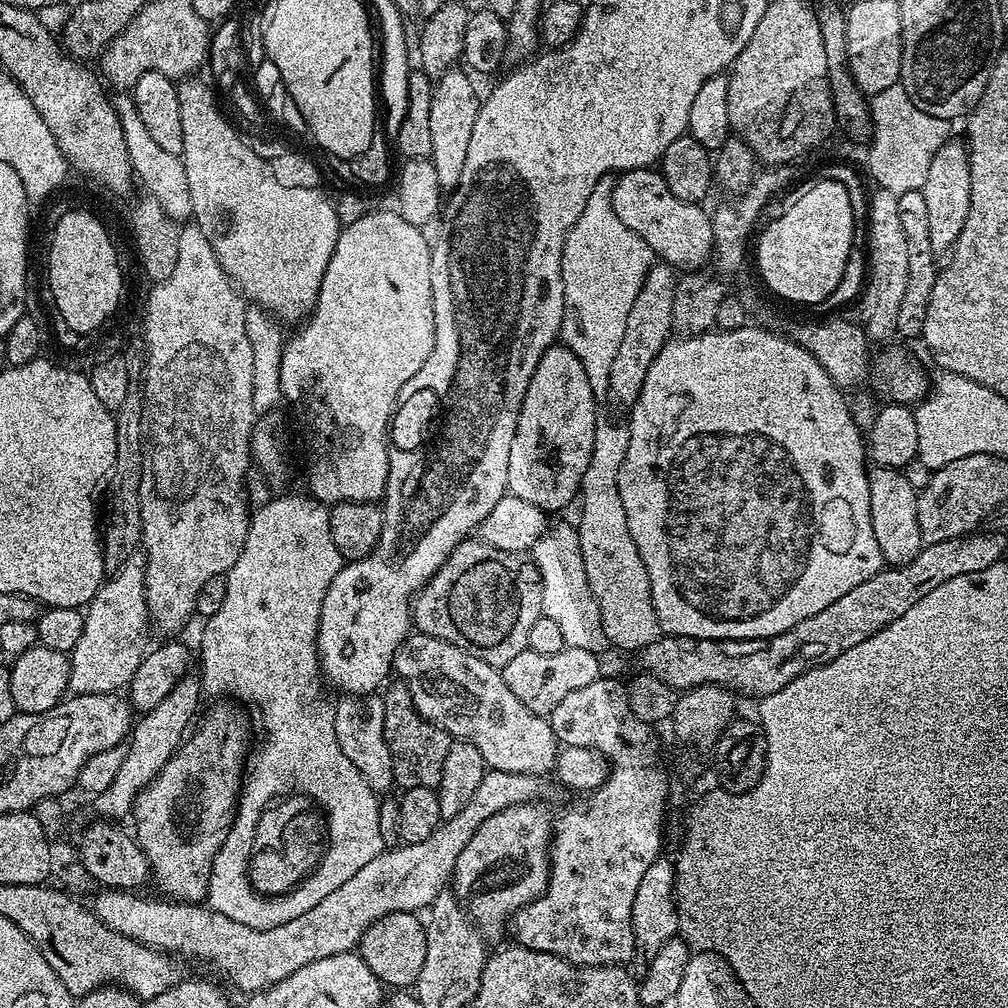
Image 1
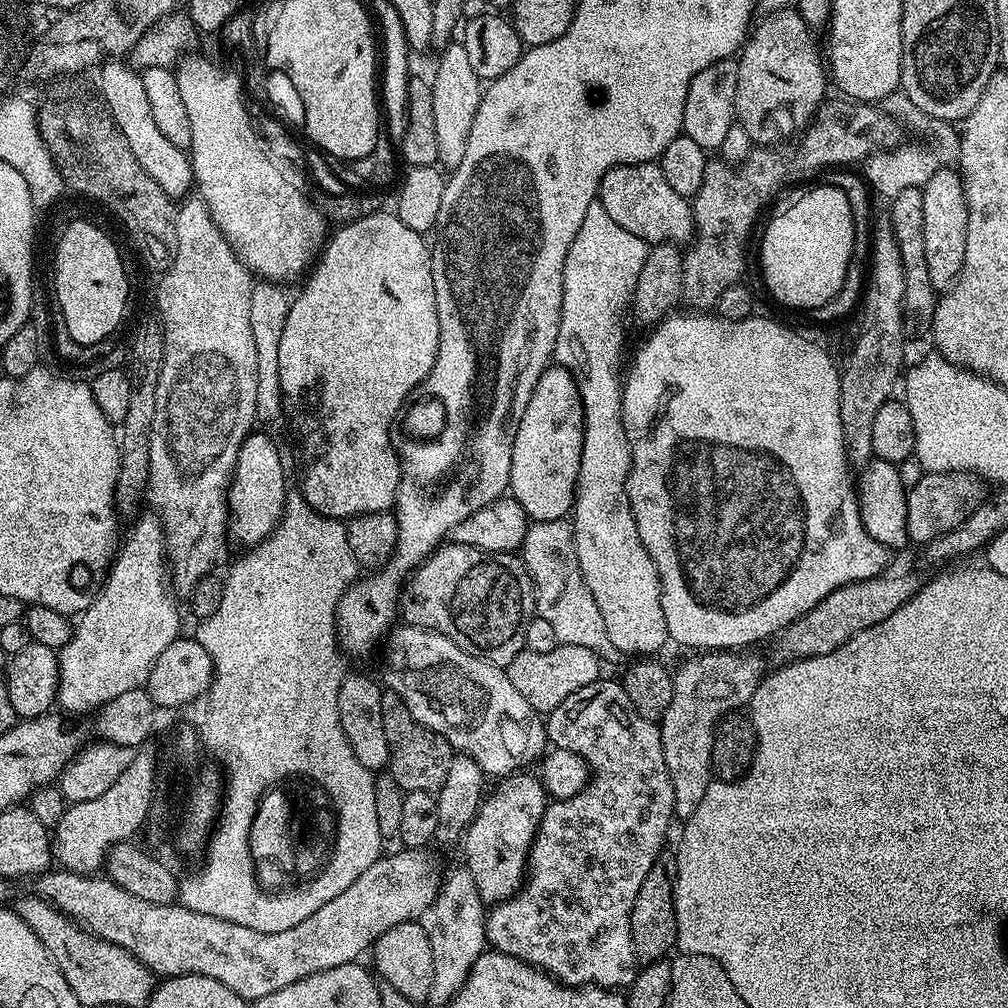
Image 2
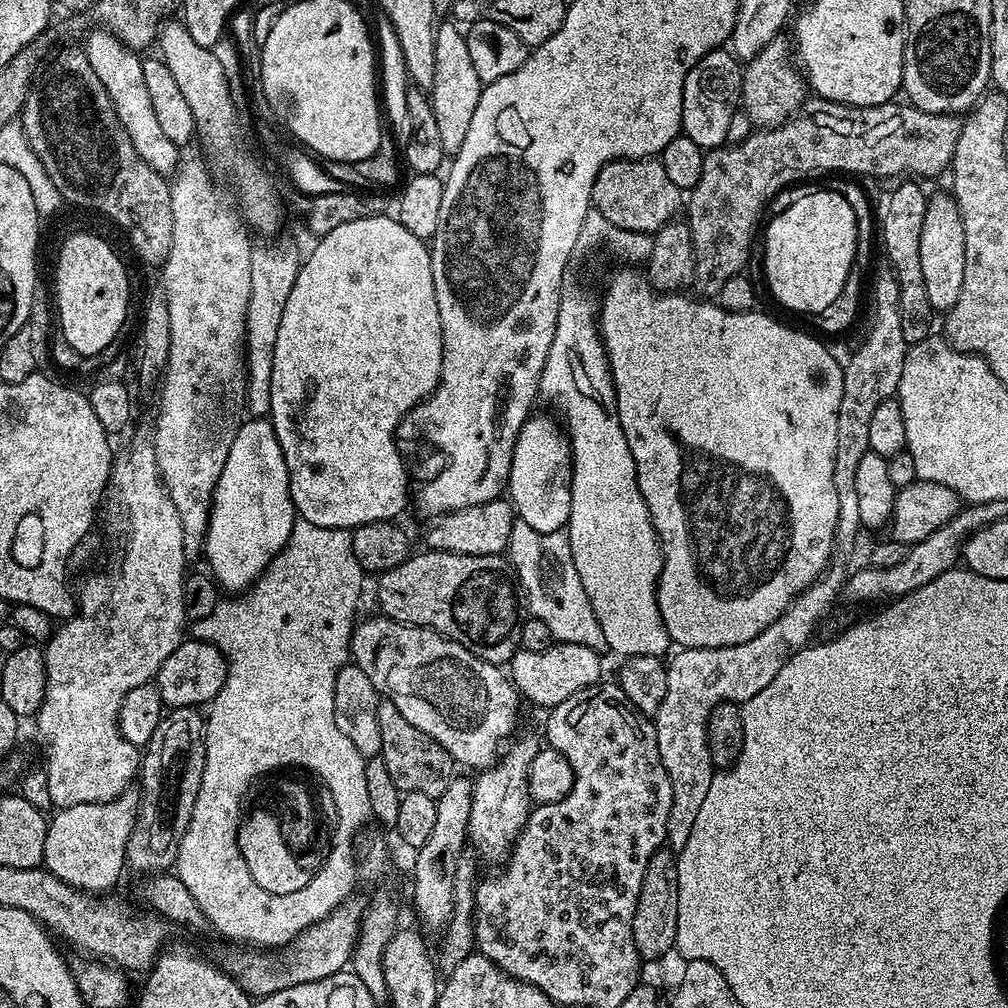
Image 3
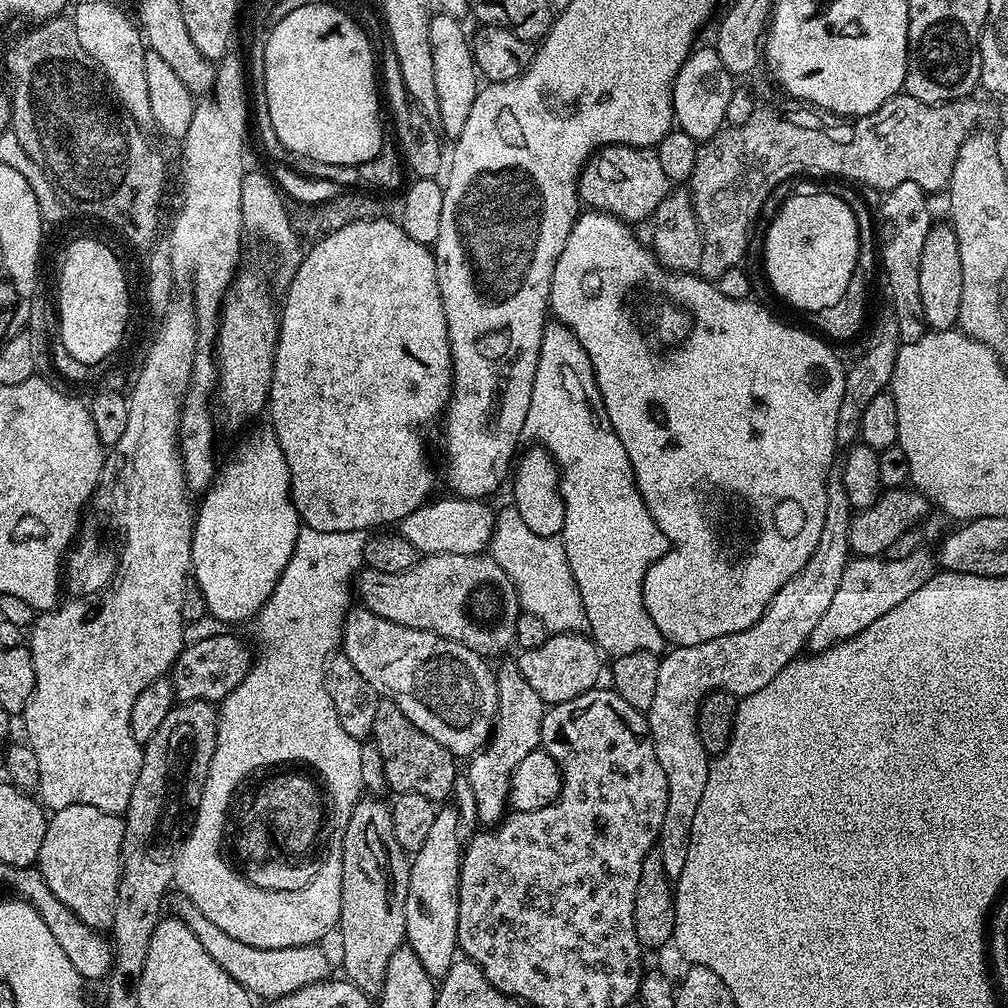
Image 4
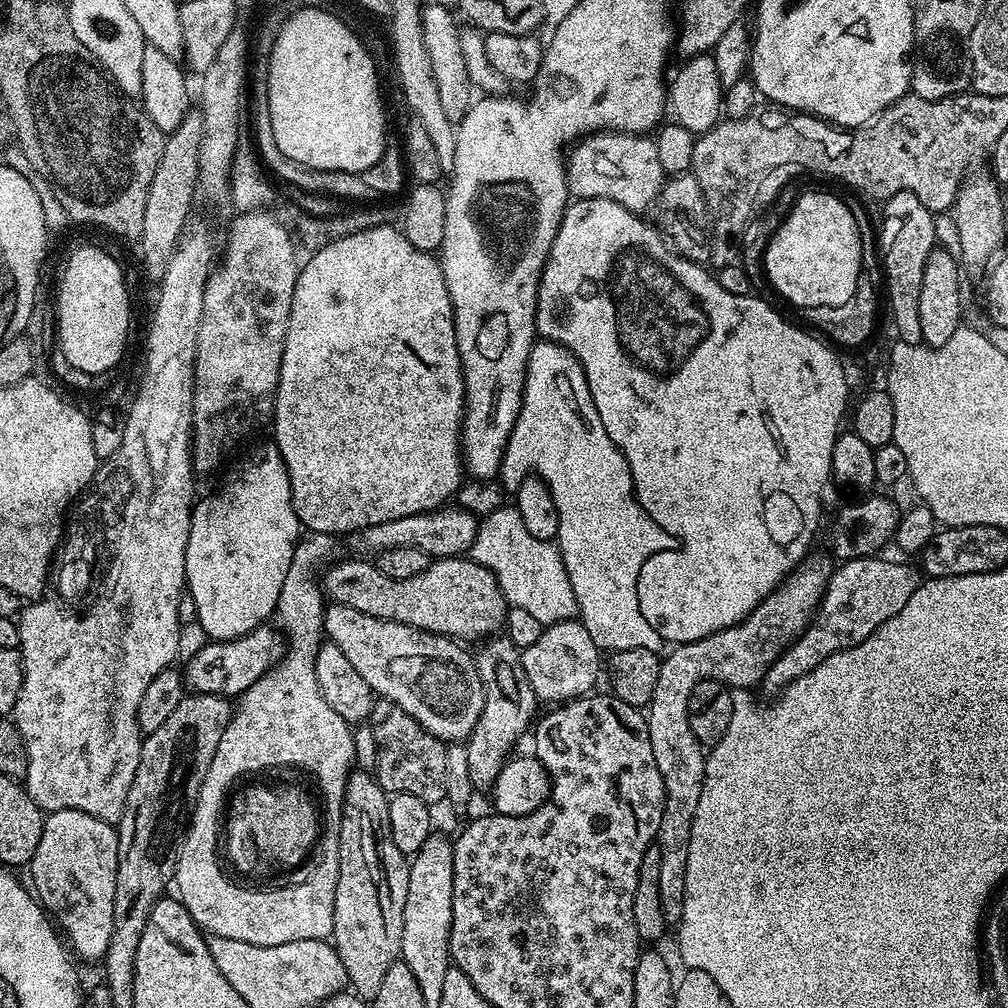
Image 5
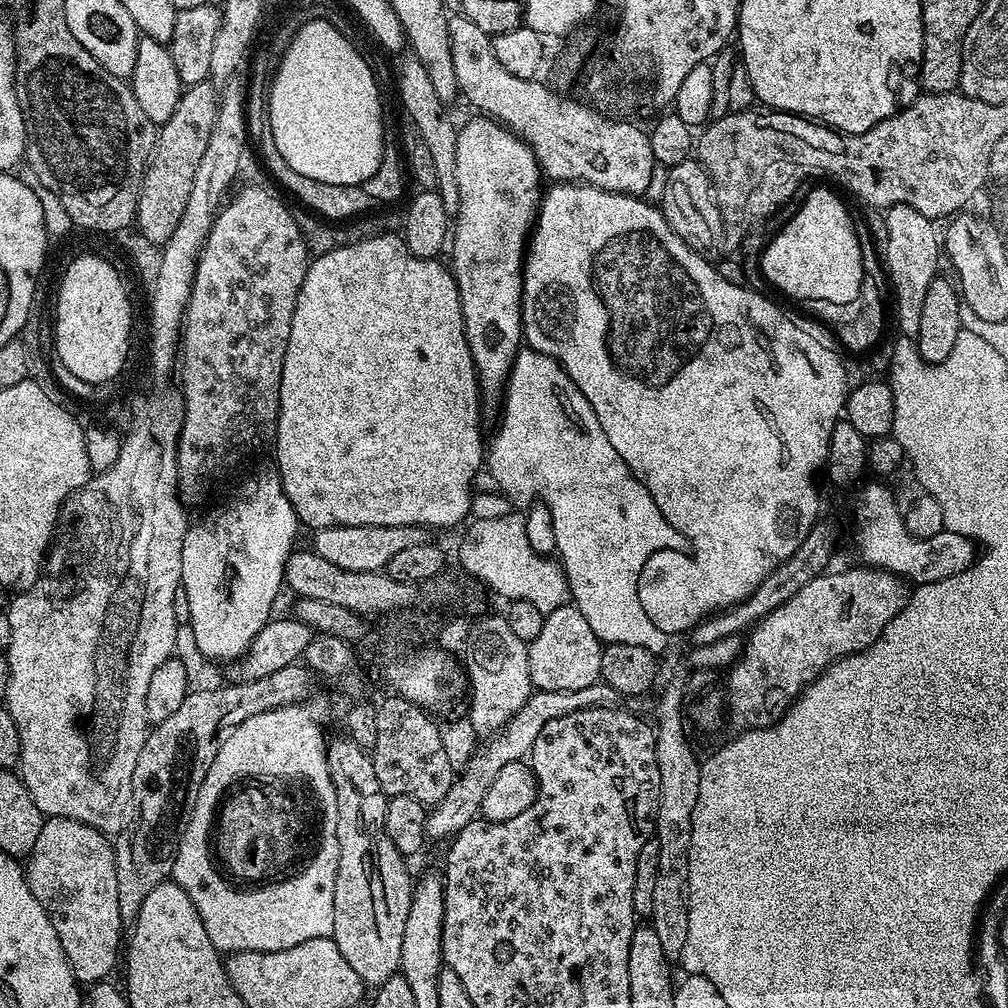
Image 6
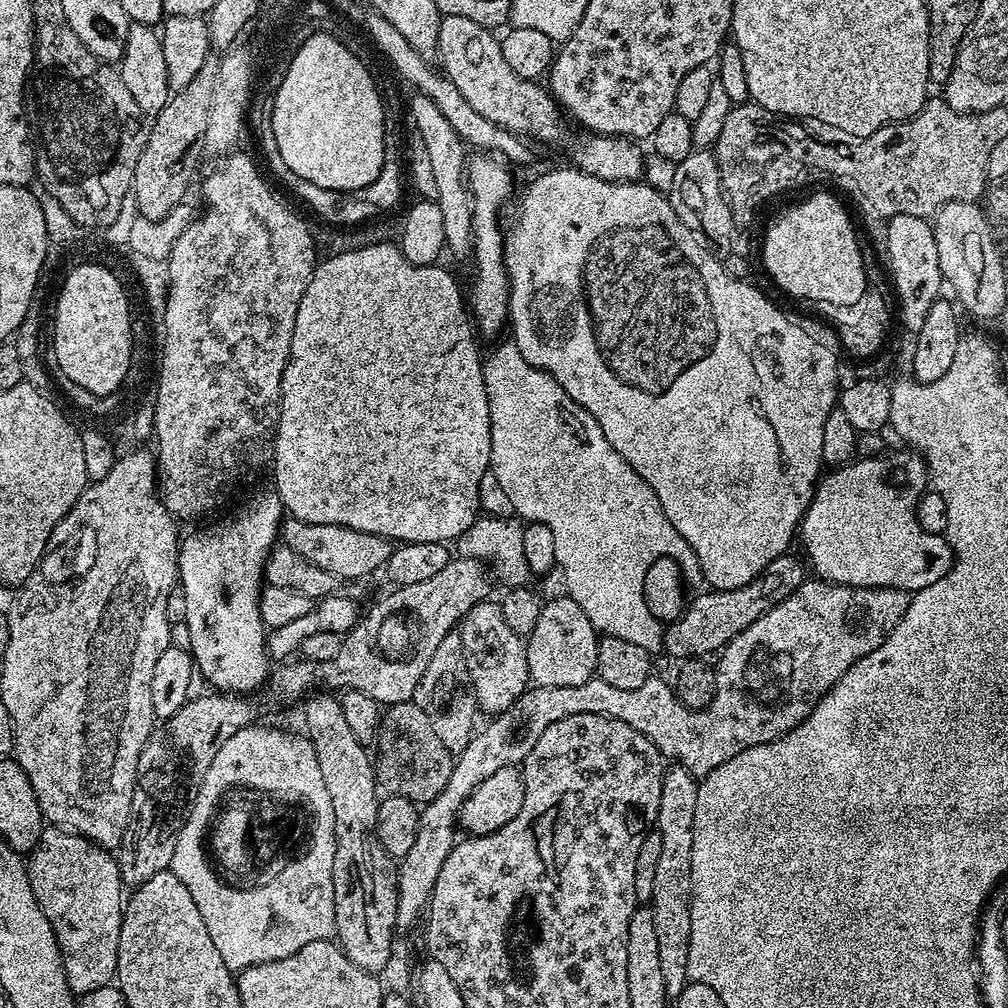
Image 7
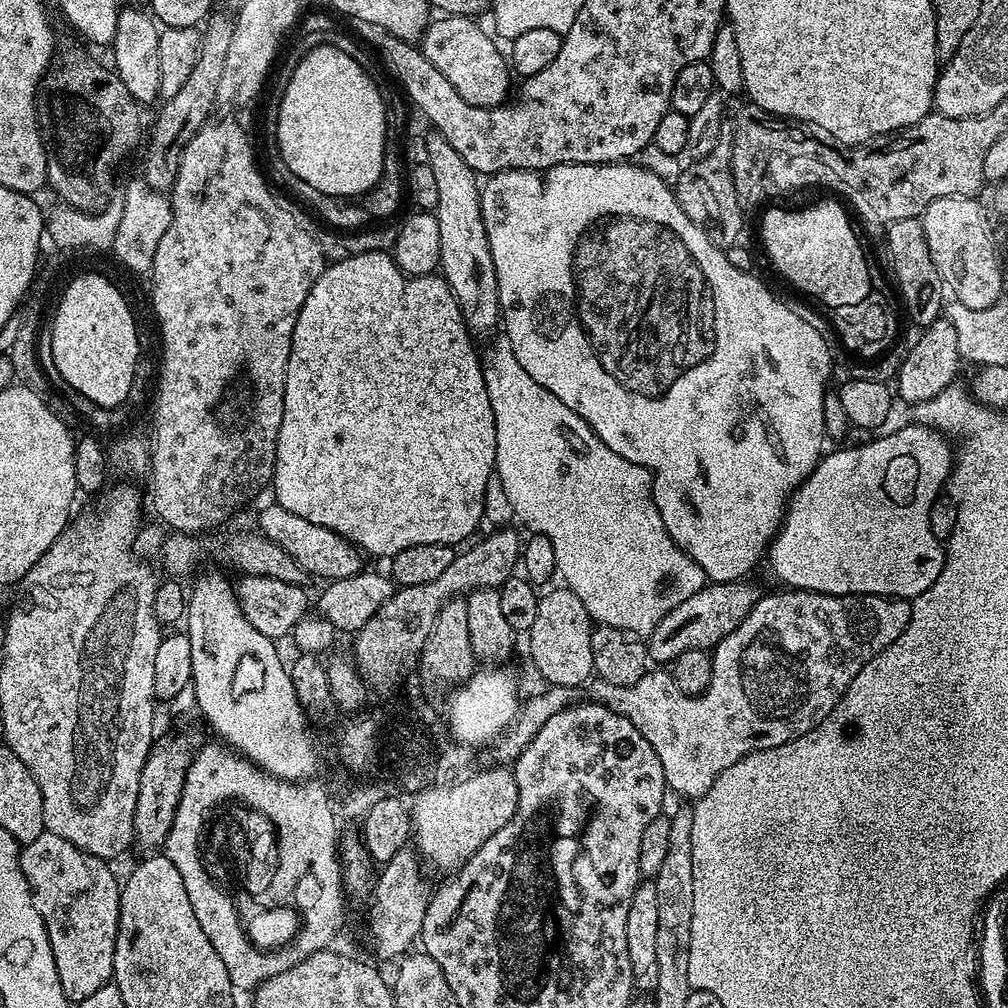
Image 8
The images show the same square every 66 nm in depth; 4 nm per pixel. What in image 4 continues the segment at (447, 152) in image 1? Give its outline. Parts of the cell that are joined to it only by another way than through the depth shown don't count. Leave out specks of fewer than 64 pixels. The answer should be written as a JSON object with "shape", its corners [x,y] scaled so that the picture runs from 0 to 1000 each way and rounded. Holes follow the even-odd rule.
{"shape":[[[434,11],[427,22],[427,50],[431,50],[431,81],[435,81],[435,127],[445,137],[458,133],[462,126],[462,117],[466,114],[466,105],[470,105],[470,97],[474,90],[472,63],[468,57],[466,36],[463,31],[460,33],[460,27],[457,21],[446,18],[446,14],[438,11]]]}

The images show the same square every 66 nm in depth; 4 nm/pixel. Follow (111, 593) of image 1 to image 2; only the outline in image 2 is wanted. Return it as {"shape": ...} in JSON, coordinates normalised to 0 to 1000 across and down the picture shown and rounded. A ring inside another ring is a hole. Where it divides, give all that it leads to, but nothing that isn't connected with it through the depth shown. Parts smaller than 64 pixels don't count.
{"shape":[[[140,511],[130,521],[133,530],[125,530],[131,535],[131,546],[121,554],[119,565],[129,562],[131,573],[110,575],[105,572],[102,579],[113,585],[113,593],[109,593],[111,599],[101,601],[105,609],[101,609],[101,605],[99,609],[91,609],[97,605],[87,603],[79,608],[69,637],[59,644],[60,676],[56,692],[59,701],[67,706],[94,707],[105,696],[117,692],[117,688],[146,680],[157,649],[161,649],[161,645],[180,630],[176,592],[169,582],[163,524],[154,511],[146,511]]]}

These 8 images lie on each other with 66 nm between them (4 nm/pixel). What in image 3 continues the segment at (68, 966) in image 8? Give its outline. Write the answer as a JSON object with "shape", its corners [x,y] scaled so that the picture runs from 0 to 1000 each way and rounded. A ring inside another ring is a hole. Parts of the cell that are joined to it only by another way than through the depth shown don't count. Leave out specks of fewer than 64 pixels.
{"shape":[[[130,780],[109,796],[59,803],[57,810],[48,813],[43,860],[79,885],[110,886],[107,884],[118,875],[119,864],[125,861],[123,844],[138,802],[139,787]]]}

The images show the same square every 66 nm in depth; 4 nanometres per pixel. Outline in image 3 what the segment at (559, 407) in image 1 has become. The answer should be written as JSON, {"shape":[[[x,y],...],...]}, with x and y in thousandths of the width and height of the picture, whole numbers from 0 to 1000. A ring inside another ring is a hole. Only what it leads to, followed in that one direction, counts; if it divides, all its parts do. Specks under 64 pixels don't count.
{"shape":[[[525,412],[518,423],[514,435],[510,438],[506,470],[502,481],[502,492],[511,511],[522,522],[538,529],[554,528],[563,521],[565,514],[565,498],[567,497],[567,443],[563,441],[561,426],[552,421],[544,413]]]}

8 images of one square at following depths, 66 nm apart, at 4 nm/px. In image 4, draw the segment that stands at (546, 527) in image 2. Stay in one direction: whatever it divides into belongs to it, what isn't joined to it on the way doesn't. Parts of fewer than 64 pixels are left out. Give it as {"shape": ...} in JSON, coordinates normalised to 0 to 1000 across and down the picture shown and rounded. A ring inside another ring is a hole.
{"shape":[[[511,502],[495,505],[484,546],[489,556],[498,562],[511,581],[519,606],[533,610],[545,628],[575,627],[583,620],[576,589],[562,555],[559,535],[535,532],[518,518]]]}

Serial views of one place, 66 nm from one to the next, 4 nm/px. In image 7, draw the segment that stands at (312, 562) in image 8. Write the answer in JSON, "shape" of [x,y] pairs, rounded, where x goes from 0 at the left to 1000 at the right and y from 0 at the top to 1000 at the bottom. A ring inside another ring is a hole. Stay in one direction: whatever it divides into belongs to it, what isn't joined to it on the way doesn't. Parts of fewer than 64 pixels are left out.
{"shape":[[[289,514],[280,520],[280,539],[288,542],[288,546],[300,550],[304,558],[312,558],[312,562],[319,562],[334,576],[357,575],[368,567],[382,563],[391,543],[390,537],[382,532],[363,530],[359,526],[347,526],[343,522],[316,520],[315,518],[300,518]]]}

